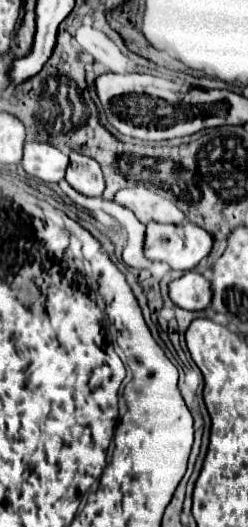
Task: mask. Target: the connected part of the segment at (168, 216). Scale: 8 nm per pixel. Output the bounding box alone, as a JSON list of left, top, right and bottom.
[115,188,187,224]

